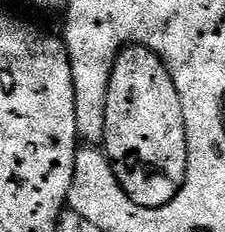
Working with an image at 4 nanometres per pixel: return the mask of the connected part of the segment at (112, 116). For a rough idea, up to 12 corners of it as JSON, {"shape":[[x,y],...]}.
{"shape":[[129,45],[106,95],[102,149],[134,203],[178,195],[182,99],[162,59]]}

